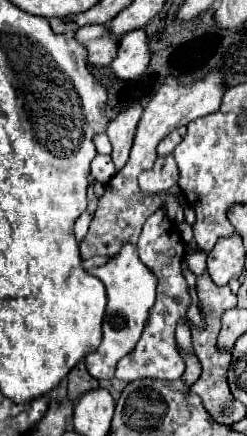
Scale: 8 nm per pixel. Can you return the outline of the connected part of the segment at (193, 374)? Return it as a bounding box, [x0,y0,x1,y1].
[181,353,201,386]

